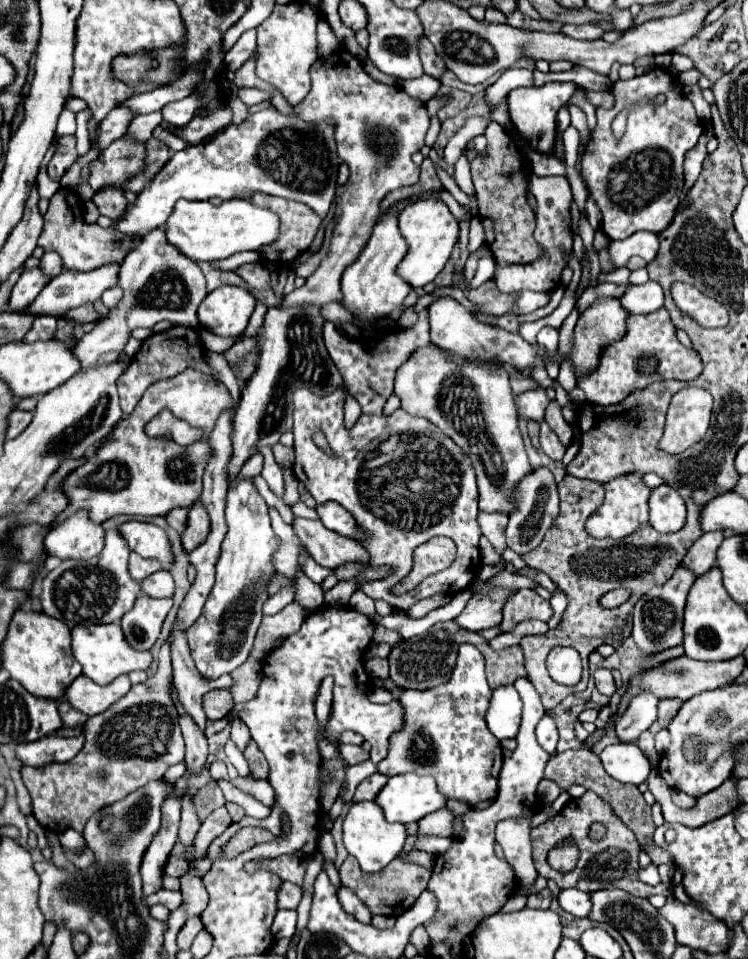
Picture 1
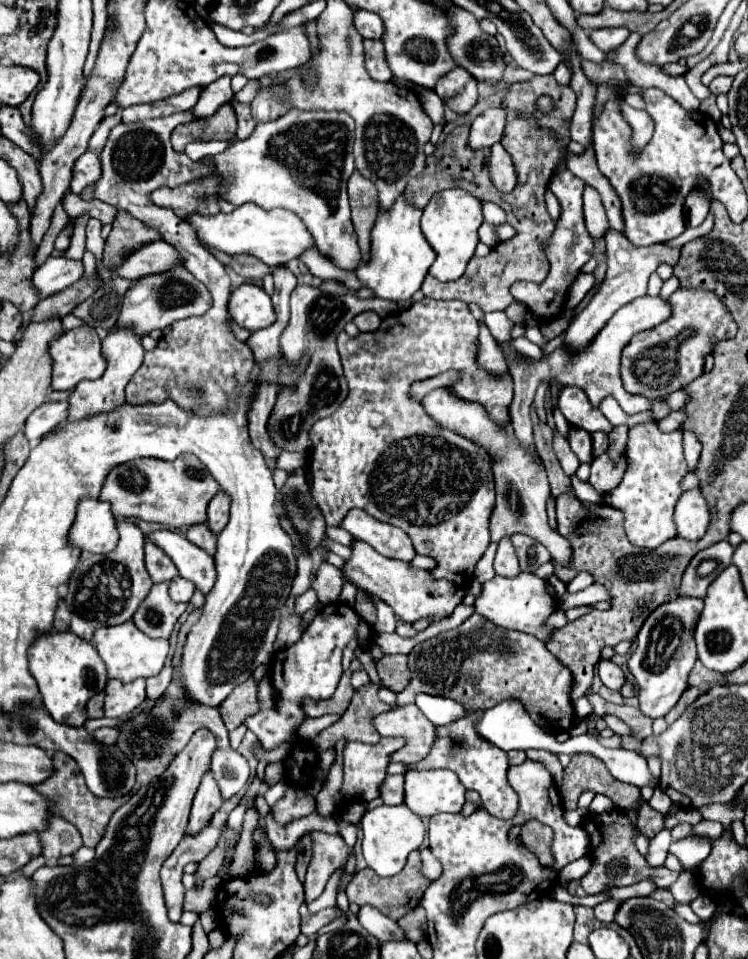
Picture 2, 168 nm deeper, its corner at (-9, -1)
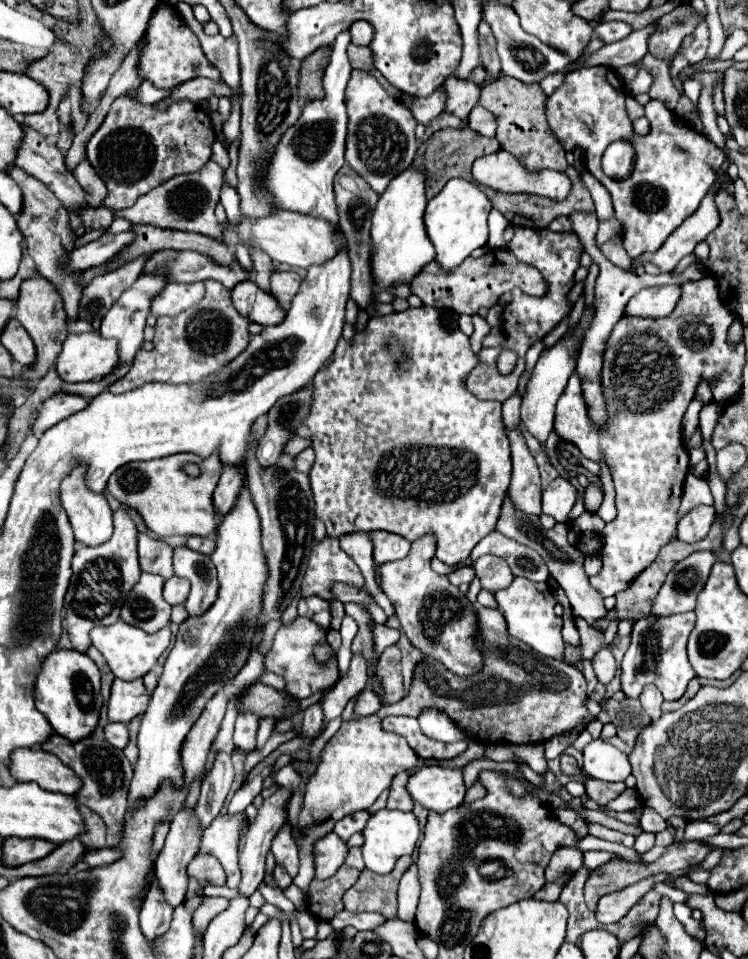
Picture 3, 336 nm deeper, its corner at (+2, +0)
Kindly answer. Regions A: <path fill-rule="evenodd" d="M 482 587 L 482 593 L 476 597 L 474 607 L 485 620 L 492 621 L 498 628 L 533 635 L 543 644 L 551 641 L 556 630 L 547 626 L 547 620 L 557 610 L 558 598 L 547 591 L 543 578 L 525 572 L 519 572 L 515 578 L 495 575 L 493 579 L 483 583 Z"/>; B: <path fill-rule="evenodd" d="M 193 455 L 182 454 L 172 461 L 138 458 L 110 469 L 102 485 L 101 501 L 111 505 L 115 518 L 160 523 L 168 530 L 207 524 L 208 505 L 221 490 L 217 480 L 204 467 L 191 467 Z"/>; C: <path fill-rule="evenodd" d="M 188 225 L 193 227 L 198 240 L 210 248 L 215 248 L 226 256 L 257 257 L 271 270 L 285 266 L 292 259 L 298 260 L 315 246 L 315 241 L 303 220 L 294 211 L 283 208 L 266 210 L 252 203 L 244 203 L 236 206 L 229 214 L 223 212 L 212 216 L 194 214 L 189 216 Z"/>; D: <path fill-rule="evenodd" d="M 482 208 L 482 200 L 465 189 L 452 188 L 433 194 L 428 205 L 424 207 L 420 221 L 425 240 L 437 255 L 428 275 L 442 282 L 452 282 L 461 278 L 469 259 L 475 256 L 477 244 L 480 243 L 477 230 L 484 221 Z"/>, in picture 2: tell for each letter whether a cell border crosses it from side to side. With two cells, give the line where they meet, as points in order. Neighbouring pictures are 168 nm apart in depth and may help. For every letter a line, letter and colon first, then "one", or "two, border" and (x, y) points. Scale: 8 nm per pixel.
A: one
B: one
C: one
D: one

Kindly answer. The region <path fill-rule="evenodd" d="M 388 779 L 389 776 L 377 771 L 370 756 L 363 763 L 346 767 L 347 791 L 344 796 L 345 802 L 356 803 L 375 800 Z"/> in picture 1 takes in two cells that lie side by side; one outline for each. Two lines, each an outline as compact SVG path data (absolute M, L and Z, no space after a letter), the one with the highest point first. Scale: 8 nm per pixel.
M370 756L368 759L364 760L363 763L346 767L345 781L347 782L347 791L344 796L345 802L353 803L352 797L355 788L358 787L358 784L360 784L362 780L369 778L376 772L376 765L374 765Z
M377 771L369 778L365 778L364 780L362 780L362 782L358 784L358 787L355 788L355 792L353 792L353 803L375 800L378 792L380 792L382 787L386 785L388 779L389 776L380 774Z

